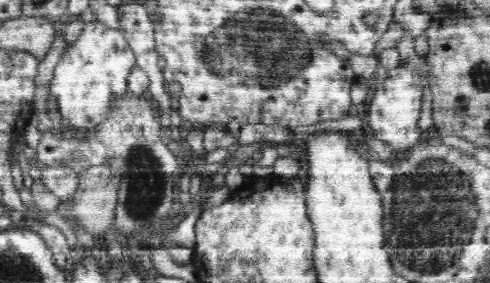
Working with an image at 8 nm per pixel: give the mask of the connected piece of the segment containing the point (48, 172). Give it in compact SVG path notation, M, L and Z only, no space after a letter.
M66 164L43 165L41 181L54 195L64 203L78 189L79 172Z

